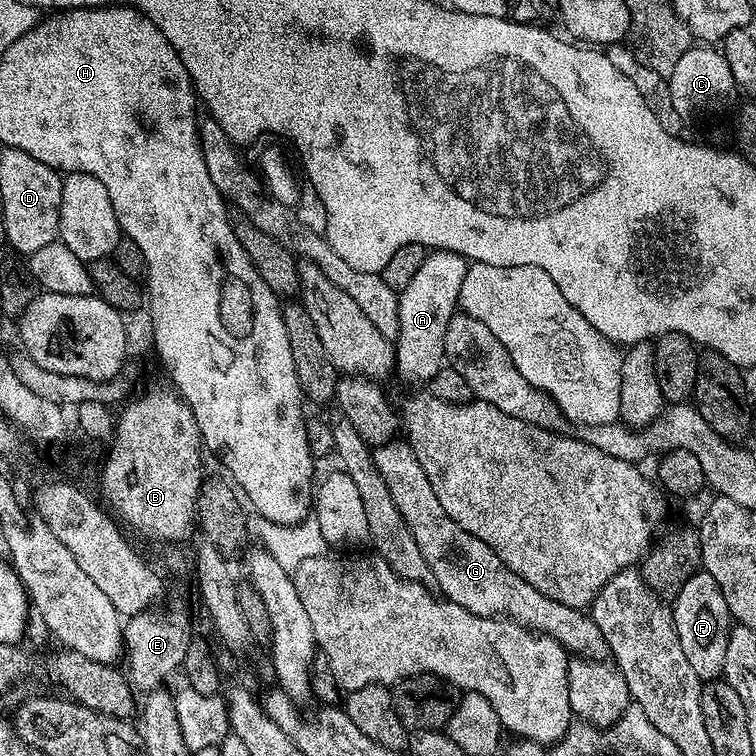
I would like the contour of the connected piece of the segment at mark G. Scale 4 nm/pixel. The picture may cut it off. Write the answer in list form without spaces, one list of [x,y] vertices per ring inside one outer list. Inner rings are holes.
[[[397,438],[388,444],[379,445],[373,451],[372,457],[382,478],[386,478],[390,498],[394,498],[394,506],[398,506],[398,514],[406,518],[406,526],[410,526],[414,534],[414,542],[418,542],[418,550],[422,550],[422,558],[426,558],[426,566],[430,566],[436,579],[435,587],[443,599],[470,610],[470,614],[514,620],[522,627],[540,633],[541,636],[554,638],[569,654],[575,654],[577,657],[604,658],[609,655],[606,642],[602,638],[602,630],[598,630],[591,615],[585,614],[581,609],[571,608],[562,602],[546,598],[538,590],[534,590],[534,586],[530,586],[526,578],[514,574],[514,570],[510,570],[510,566],[506,566],[506,562],[502,562],[502,558],[498,558],[498,554],[494,554],[494,550],[486,546],[486,542],[466,534],[466,530],[462,530],[462,526],[458,526],[458,522],[454,522],[454,518],[450,518],[450,514],[442,510],[442,502],[438,502],[438,494],[434,494],[434,486],[430,486],[430,478],[426,478],[426,470],[422,470],[407,439]]]

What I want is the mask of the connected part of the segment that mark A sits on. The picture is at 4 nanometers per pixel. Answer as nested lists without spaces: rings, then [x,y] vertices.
[[[444,249],[429,251],[421,269],[399,295],[399,332],[394,341],[396,349],[395,373],[404,381],[422,386],[445,367],[445,338],[450,318],[457,315],[462,282],[469,263],[456,252]]]

